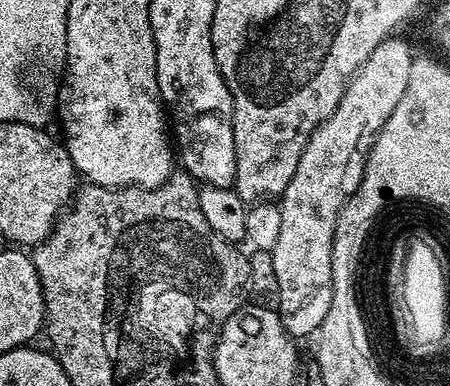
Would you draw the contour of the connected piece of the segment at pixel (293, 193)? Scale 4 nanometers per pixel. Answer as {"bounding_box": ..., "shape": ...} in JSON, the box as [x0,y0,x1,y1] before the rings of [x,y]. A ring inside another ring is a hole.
{"bounding_box":[271,35,414,339],"shape":[[[400,35],[387,37],[378,47],[374,47],[370,59],[358,67],[358,71],[350,79],[344,89],[342,99],[330,115],[308,137],[306,151],[298,159],[298,171],[294,171],[294,179],[290,179],[290,187],[279,198],[282,229],[278,241],[271,249],[274,272],[278,279],[278,312],[282,323],[293,338],[301,339],[307,333],[315,334],[320,324],[326,319],[326,311],[330,311],[330,299],[334,299],[334,271],[332,270],[332,252],[334,251],[334,227],[338,223],[340,210],[358,191],[362,183],[364,168],[368,162],[368,152],[382,131],[386,119],[394,115],[394,107],[402,100],[406,92],[406,83],[410,79],[410,67],[414,50],[400,38]]]}

